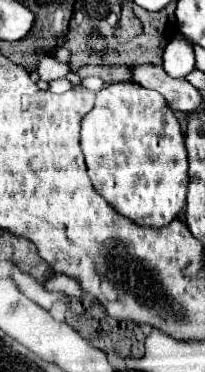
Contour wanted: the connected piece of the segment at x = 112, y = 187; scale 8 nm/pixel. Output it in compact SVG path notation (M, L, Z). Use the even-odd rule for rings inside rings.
M135 82L107 84L97 92L93 110L81 122L81 150L85 154L87 174L95 190L123 216L131 218L141 226L165 226L185 206L187 196L187 152L181 126L167 106L165 98L155 90L147 90Z

